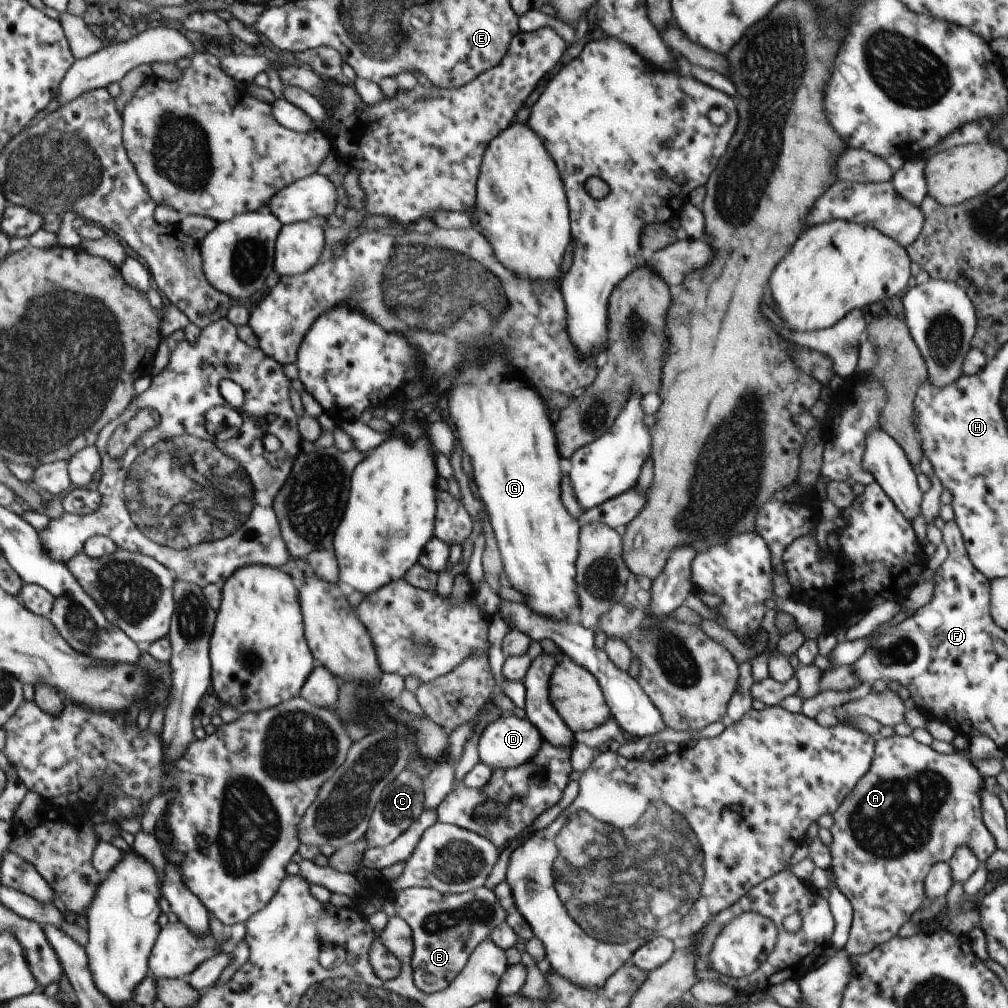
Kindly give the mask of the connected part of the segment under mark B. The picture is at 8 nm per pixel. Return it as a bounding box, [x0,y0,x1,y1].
[391,886,507,994]

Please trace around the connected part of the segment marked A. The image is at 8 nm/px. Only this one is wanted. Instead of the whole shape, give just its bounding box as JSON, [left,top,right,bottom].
[829,735,997,955]

